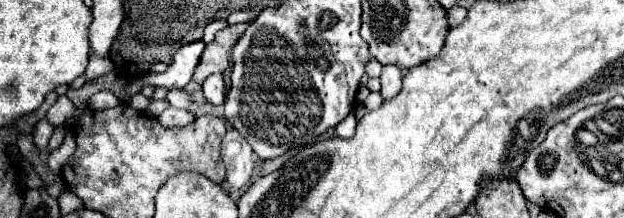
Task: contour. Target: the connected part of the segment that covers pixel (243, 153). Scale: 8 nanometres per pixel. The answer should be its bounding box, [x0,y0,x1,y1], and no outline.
[221,128,255,190]

